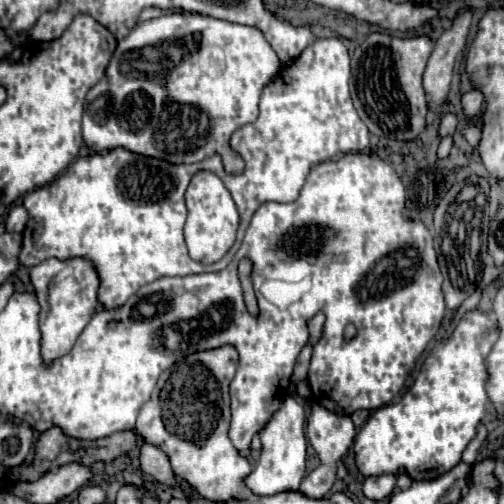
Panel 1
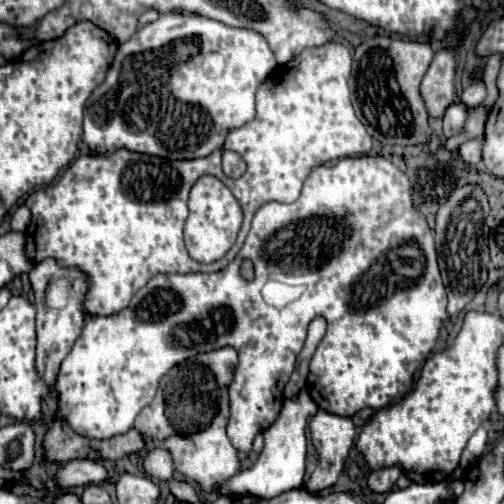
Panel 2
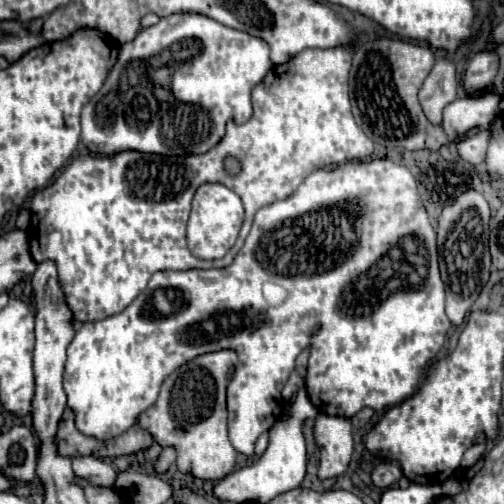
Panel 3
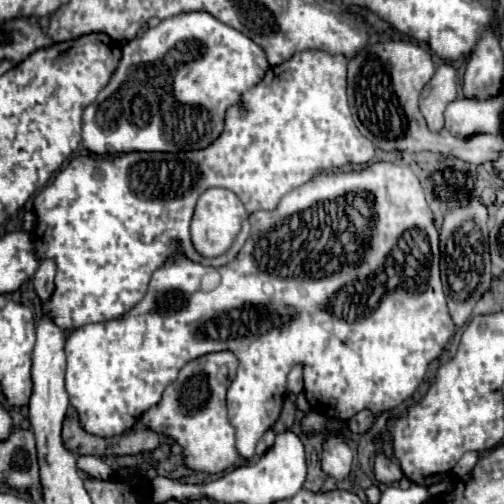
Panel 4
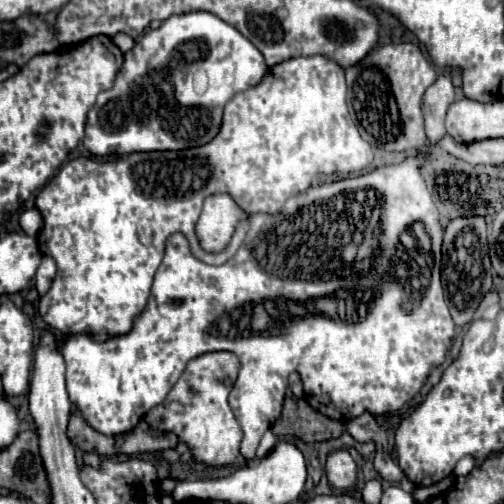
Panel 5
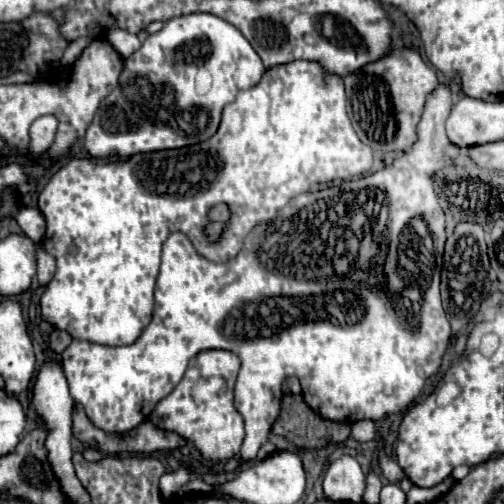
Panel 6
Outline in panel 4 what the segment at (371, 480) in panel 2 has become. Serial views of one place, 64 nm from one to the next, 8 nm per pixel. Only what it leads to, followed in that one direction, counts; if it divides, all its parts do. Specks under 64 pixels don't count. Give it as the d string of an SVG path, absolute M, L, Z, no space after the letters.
M380 454L380 456L376 456L374 476L382 484L396 484L404 474L402 474L402 468L394 460L390 460L384 454Z

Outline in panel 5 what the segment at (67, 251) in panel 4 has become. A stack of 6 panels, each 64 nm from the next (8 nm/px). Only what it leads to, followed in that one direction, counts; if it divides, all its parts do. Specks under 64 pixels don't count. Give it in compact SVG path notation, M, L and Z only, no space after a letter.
M316 54L296 56L276 64L260 84L236 94L224 108L224 122L218 136L204 146L178 152L134 152L110 162L84 156L70 160L36 196L36 208L44 218L44 246L40 232L36 238L38 248L46 256L52 256L58 266L50 292L40 298L38 312L48 326L66 336L90 332L104 340L126 334L132 328L134 316L146 306L152 278L164 258L164 246L170 234L182 232L188 238L192 254L206 264L224 264L242 246L248 224L238 224L224 252L208 254L200 248L194 226L206 196L226 192L248 214L276 214L290 196L312 186L318 174L346 176L350 172L362 172L372 164L372 156L372 146L362 140L348 114L344 68L336 60Z

